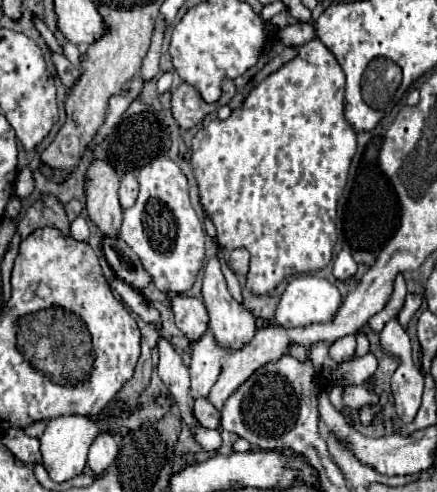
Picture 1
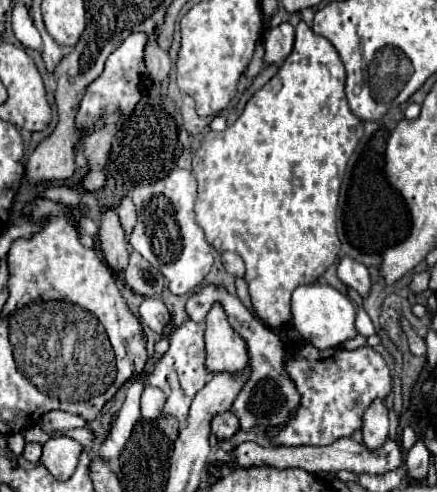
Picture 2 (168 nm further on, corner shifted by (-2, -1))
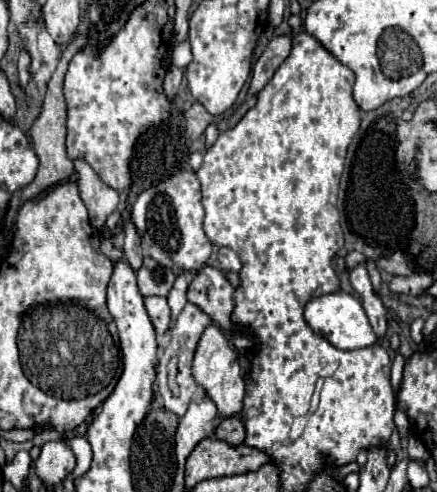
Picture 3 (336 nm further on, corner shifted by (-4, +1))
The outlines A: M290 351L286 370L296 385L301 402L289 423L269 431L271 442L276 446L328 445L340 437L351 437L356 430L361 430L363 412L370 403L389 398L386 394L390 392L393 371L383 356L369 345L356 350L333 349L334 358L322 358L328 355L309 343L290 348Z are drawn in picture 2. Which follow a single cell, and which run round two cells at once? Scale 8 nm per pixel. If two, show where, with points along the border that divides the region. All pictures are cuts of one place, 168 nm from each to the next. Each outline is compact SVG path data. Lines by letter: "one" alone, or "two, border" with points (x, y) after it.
A: one

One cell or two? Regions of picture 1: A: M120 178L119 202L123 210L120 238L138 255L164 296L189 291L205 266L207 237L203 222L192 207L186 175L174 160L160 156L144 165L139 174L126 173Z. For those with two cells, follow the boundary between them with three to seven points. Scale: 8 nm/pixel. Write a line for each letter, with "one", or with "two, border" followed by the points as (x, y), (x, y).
A: two, border (136, 175), (138, 191), (135, 200), (131, 206), (123, 210)

